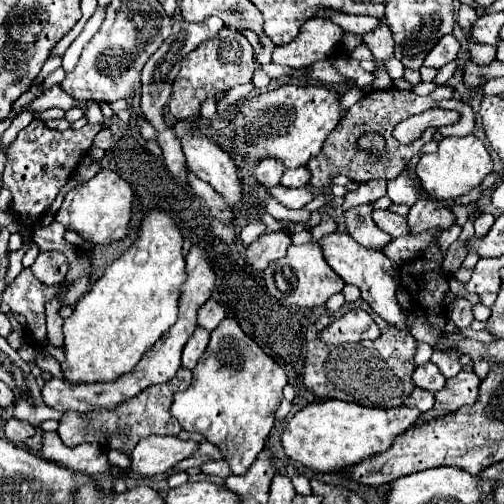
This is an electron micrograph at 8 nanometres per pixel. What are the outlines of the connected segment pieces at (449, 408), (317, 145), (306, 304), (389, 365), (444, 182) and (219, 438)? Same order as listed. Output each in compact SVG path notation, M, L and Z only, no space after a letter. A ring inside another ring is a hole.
M460 371L456 377L446 381L444 389L436 391L434 407L430 411L422 413L420 421L416 421L416 423L434 421L434 419L438 419L442 415L458 411L464 405L474 403L478 399L478 385L480 385L480 379L476 377L476 373Z
M284 85L276 91L268 91L262 95L256 95L252 99L240 101L234 107L234 151L248 157L250 161L260 161L264 157L276 157L286 167L300 167L306 165L312 157L316 157L322 149L322 143L330 135L330 131L338 125L342 117L342 95L332 89L330 85Z
M314 241L304 245L290 245L284 259L278 259L276 263L270 263L266 267L264 281L266 281L268 293L276 297L280 303L298 305L304 309L324 305L332 293L338 293L344 287L344 281L324 261L324 251L320 249L320 243L314 243Z
M312 325L306 335L306 357L302 369L304 387L322 399L342 399L352 401L364 407L400 407L406 397L414 391L412 373L416 369L416 339L408 331L400 331L390 325L380 325L382 335L374 347L356 347L356 345L322 345L318 341L318 331L322 325Z
M444 137L440 141L440 147L436 153L428 153L422 155L418 165L416 165L416 173L422 181L422 187L436 199L444 199L444 201L454 201L456 197L462 197L466 193L470 193L474 187L478 187L486 175L492 173L492 157L486 151L484 143L474 137Z
M226 317L212 333L206 351L194 367L192 385L174 393L170 413L186 431L196 431L224 453L234 475L244 475L264 449L274 425L274 413L288 383L284 369L274 363L232 319Z

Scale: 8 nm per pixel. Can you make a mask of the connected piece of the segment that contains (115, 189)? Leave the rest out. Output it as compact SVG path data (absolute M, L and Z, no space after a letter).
M100 169L90 181L76 185L64 199L56 213L56 221L68 231L76 231L90 243L110 243L126 237L128 221L132 211L132 189L130 185L110 169Z

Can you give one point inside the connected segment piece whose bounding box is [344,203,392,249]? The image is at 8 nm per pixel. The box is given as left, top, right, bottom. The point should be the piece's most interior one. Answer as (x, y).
(361, 228)

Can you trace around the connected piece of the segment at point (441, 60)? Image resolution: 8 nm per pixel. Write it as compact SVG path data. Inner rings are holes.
M444 35L444 37L438 41L438 45L426 55L424 65L434 67L434 69L440 69L442 65L446 65L446 63L450 63L452 59L456 59L458 51L460 51L460 43L454 39L454 35Z

